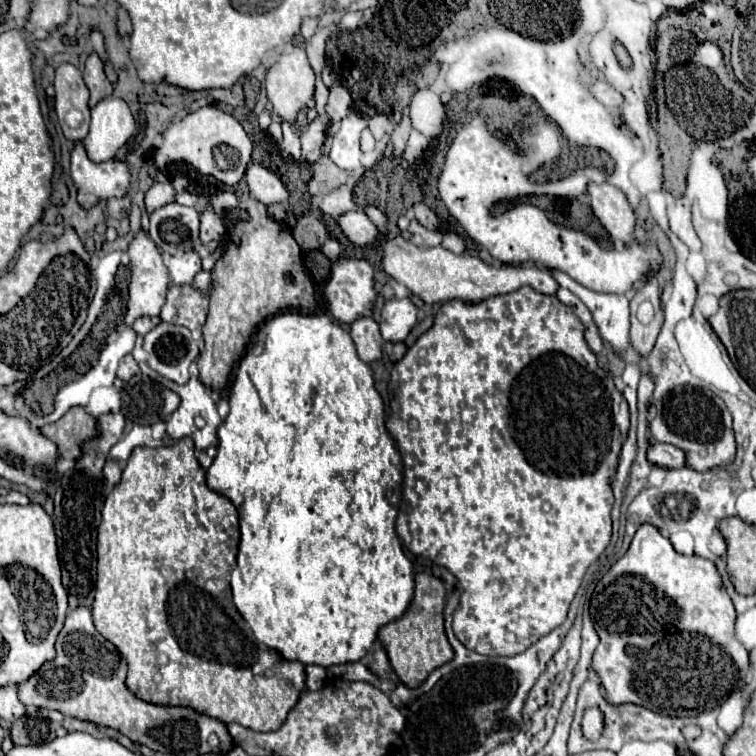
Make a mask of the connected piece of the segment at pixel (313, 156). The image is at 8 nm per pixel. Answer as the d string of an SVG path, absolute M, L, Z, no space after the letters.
M323 115L323 117L319 117L319 119L315 119L309 127L307 127L307 131L305 131L305 135L301 137L301 161L305 161L305 163L315 163L317 159L319 159L319 155L321 155L321 147L323 147L323 141L325 141L325 129L327 129L327 117Z

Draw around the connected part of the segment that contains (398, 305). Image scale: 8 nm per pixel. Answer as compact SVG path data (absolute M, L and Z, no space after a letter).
M395 297L385 301L381 311L381 323L379 323L383 341L389 341L389 343L405 341L409 331L417 325L417 313L419 309L409 297L405 299Z

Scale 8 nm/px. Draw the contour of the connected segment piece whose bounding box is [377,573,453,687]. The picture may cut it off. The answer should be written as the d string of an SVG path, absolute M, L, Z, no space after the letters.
M417 573L415 595L409 609L397 621L383 625L377 633L377 639L381 641L393 671L407 687L419 687L433 669L453 659L453 649L445 639L445 629L443 629L443 605L445 605L443 583L433 575Z

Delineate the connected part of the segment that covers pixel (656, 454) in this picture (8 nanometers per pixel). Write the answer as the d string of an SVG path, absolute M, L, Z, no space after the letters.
M651 443L647 449L647 461L663 469L677 469L685 467L685 453L667 443Z

